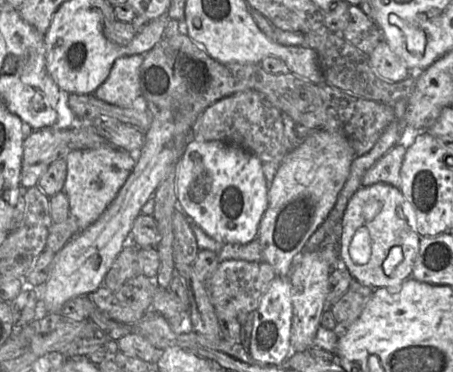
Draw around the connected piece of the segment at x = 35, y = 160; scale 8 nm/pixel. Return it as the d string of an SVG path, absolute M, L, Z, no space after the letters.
M47 127L42 130L33 130L23 139L22 168L20 185L26 189L36 186L48 166L59 158L65 158L69 143L69 129Z

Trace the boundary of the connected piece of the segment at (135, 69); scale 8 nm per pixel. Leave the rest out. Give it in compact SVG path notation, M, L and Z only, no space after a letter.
M139 54L116 59L108 78L90 95L118 107L145 111L147 103L140 88L143 60Z

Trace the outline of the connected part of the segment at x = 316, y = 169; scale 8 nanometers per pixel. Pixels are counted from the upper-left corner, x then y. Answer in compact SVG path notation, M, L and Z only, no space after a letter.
M320 128L310 131L301 144L288 151L279 163L275 177L268 189L268 206L260 220L257 234L263 261L272 266L275 274L288 276L293 257L303 250L308 239L333 209L338 195L350 175L355 157L355 151L344 135Z

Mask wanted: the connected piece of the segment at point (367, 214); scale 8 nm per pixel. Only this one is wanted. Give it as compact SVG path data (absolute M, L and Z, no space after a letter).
M386 183L360 187L342 220L339 257L352 277L364 286L401 287L410 278L420 249L417 215L400 188Z

